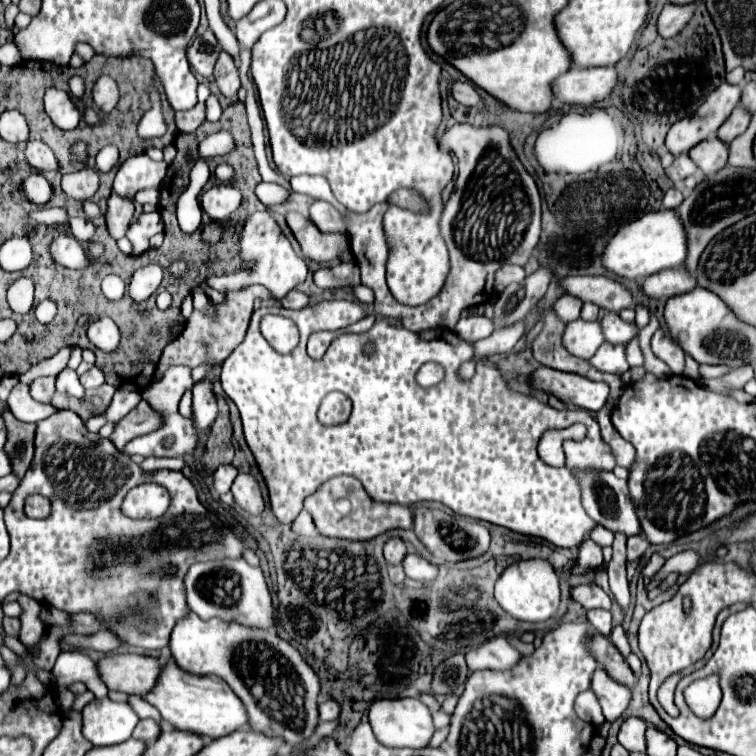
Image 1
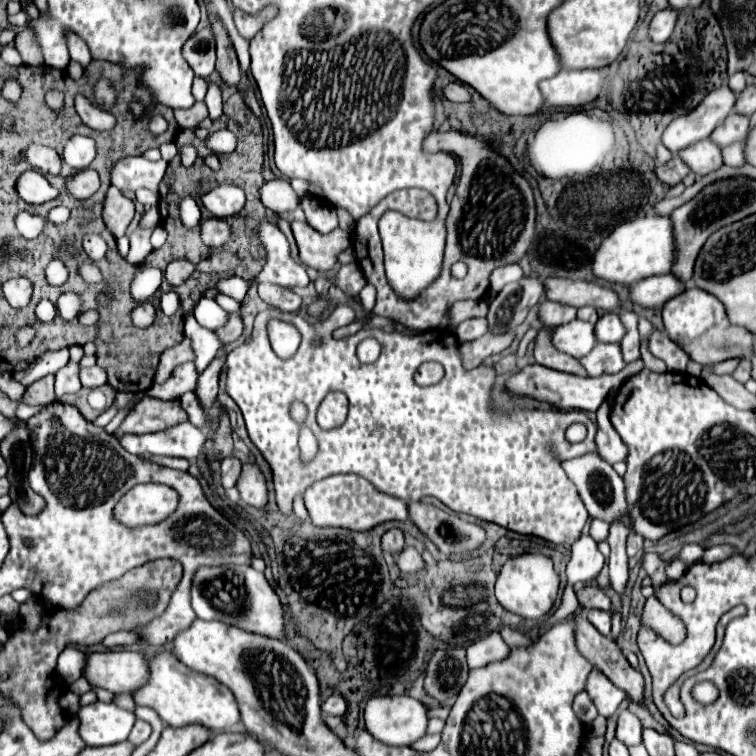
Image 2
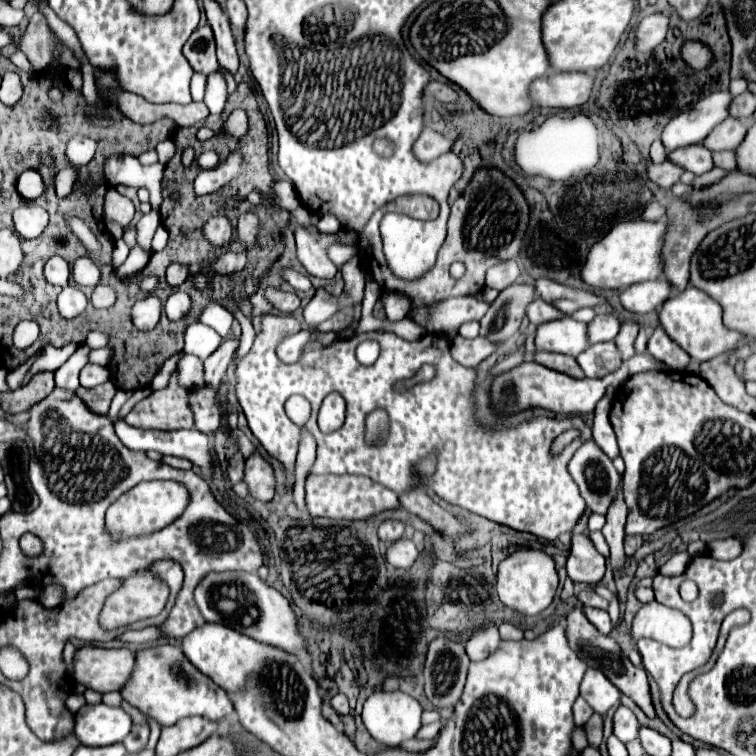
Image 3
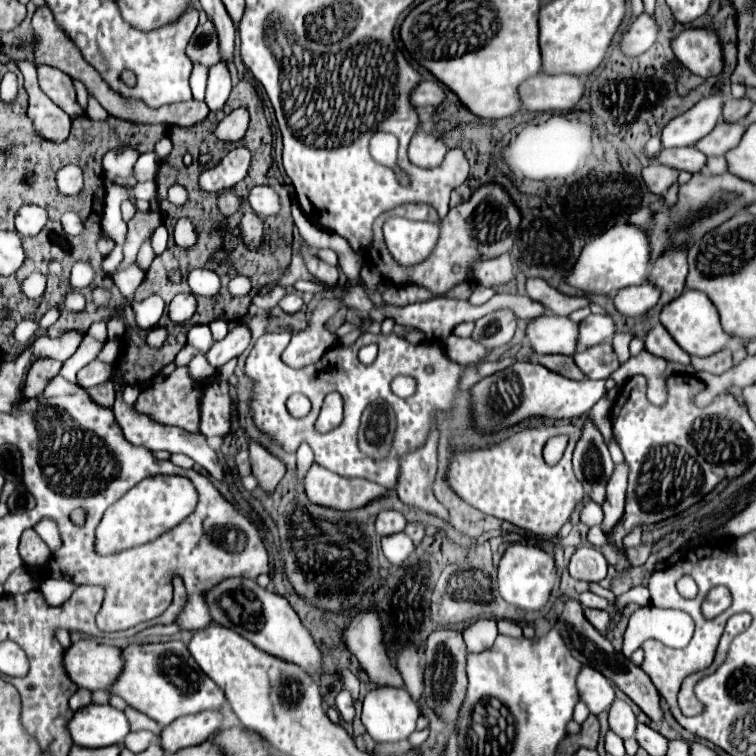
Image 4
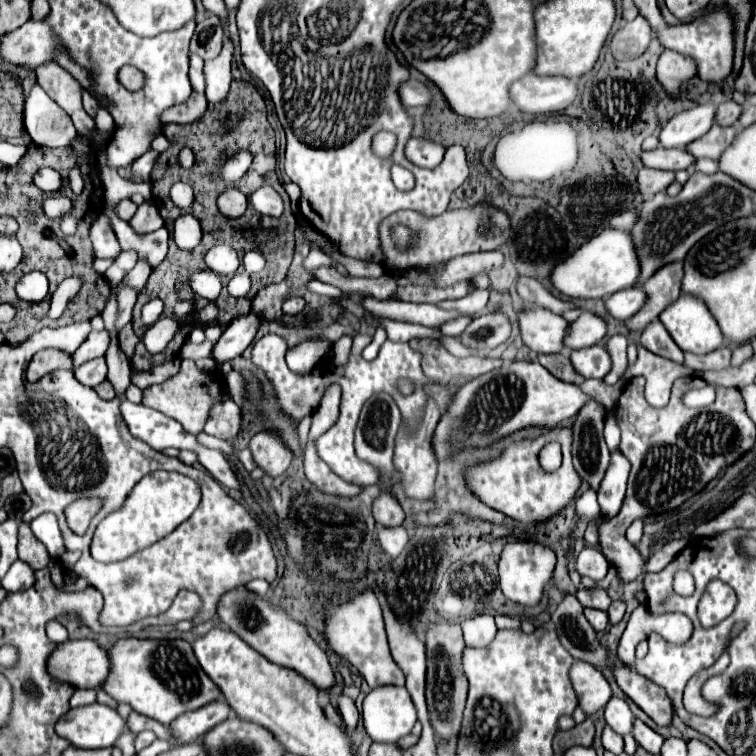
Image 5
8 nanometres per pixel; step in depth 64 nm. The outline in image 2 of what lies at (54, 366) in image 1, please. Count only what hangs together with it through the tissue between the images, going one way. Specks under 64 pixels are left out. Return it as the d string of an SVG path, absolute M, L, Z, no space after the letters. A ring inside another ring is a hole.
M62 348L62 350L50 350L50 352L44 352L40 358L34 360L32 366L28 366L24 372L16 372L12 374L12 378L24 386L30 386L32 382L40 380L42 376L46 374L56 374L62 366L66 366L70 360L70 352L68 348Z

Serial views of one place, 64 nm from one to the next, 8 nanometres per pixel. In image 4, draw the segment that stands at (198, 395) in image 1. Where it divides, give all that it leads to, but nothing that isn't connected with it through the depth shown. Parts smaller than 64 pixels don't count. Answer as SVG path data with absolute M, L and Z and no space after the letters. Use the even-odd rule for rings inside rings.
M236 322L236 326L232 330L228 330L228 334L214 342L212 348L206 352L206 358L210 364L214 364L216 368L218 366L224 366L228 360L240 356L248 346L250 346L250 328L246 322Z

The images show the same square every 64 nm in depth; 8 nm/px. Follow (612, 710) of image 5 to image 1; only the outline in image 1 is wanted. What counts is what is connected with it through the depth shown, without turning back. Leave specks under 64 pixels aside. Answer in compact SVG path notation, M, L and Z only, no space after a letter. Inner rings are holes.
M630 716L622 722L620 732L618 732L618 742L628 750L628 752L644 752L646 750L646 724L644 720Z

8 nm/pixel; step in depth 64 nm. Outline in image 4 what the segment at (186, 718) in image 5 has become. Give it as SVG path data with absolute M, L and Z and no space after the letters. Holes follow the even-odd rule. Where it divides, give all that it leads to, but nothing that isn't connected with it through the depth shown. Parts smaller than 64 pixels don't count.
M204 710L198 714L188 714L182 718L176 718L172 724L168 724L162 730L160 742L168 754L186 748L186 746L196 746L208 740L222 722L222 712L220 710Z

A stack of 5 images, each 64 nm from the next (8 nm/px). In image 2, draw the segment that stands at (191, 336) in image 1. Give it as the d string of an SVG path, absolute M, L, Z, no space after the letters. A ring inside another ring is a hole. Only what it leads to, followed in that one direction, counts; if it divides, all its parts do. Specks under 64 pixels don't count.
M230 314L230 322L224 328L216 330L216 334L220 336L220 340L222 340L224 346L232 344L236 338L240 338L242 332L244 332L244 324L242 324L242 320L236 320L234 314ZM184 338L178 346L174 348L168 348L162 358L160 358L160 366L156 370L156 376L154 376L154 382L156 384L162 384L168 380L168 376L172 374L172 370L178 366L178 364L184 364L188 360L194 360L194 354L190 350L190 340Z

